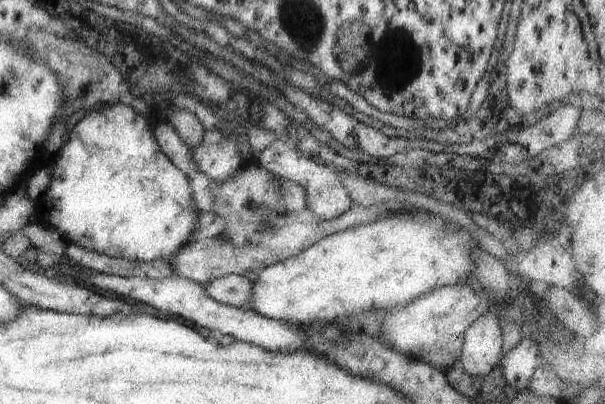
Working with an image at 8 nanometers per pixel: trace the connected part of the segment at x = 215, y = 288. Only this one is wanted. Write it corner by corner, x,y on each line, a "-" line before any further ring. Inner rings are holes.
224,275
208,281
204,285
205,293
216,302
239,309
250,309
251,288
253,282
244,275

